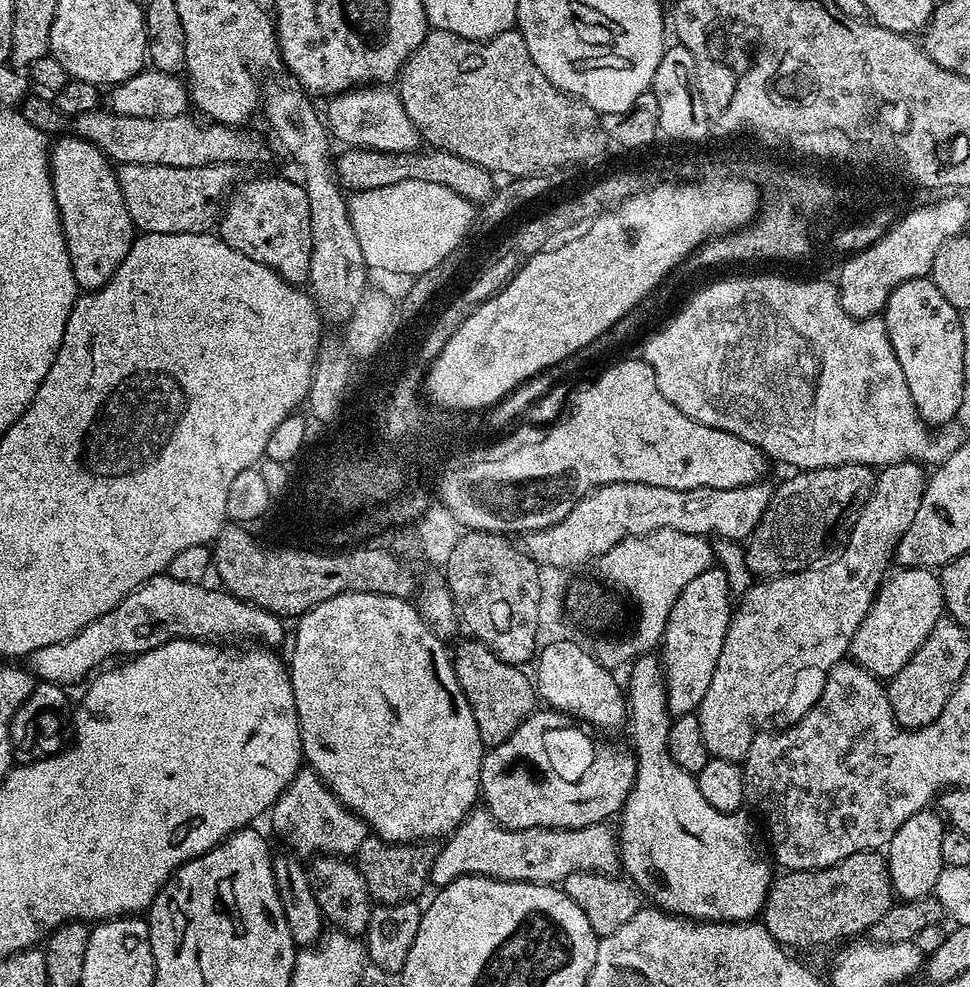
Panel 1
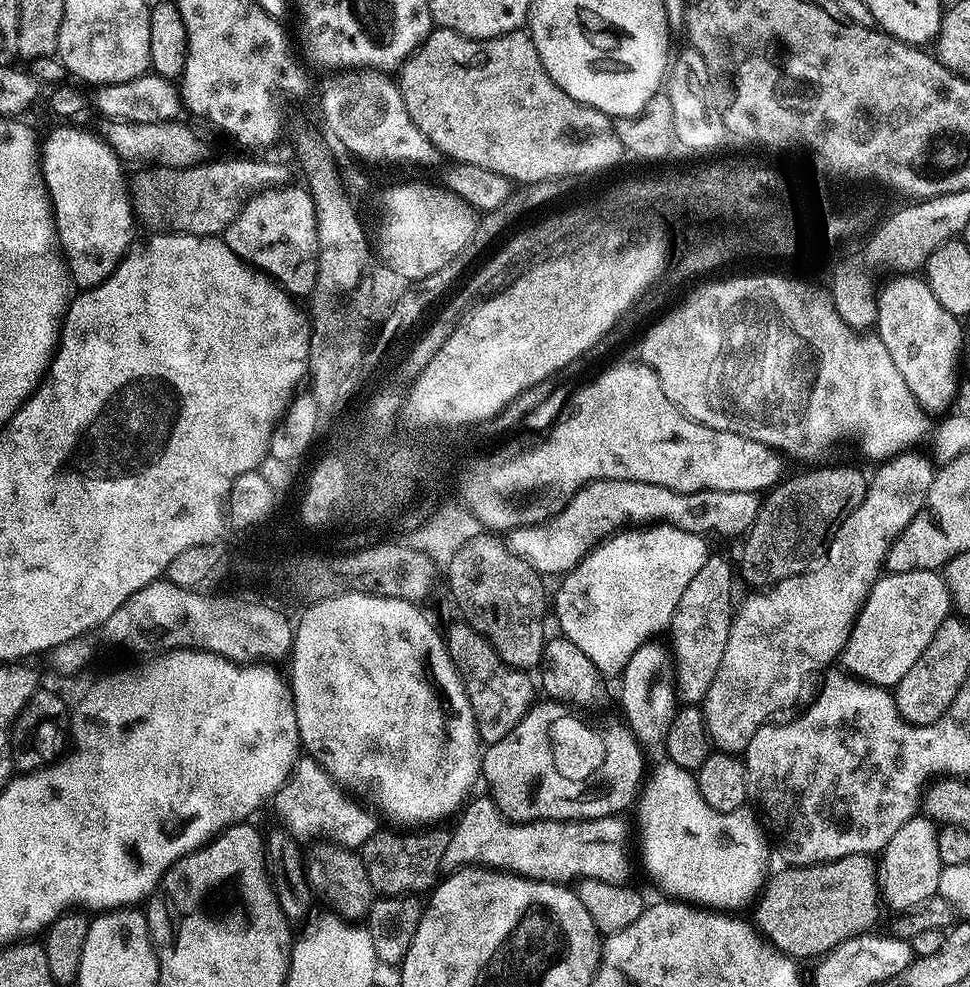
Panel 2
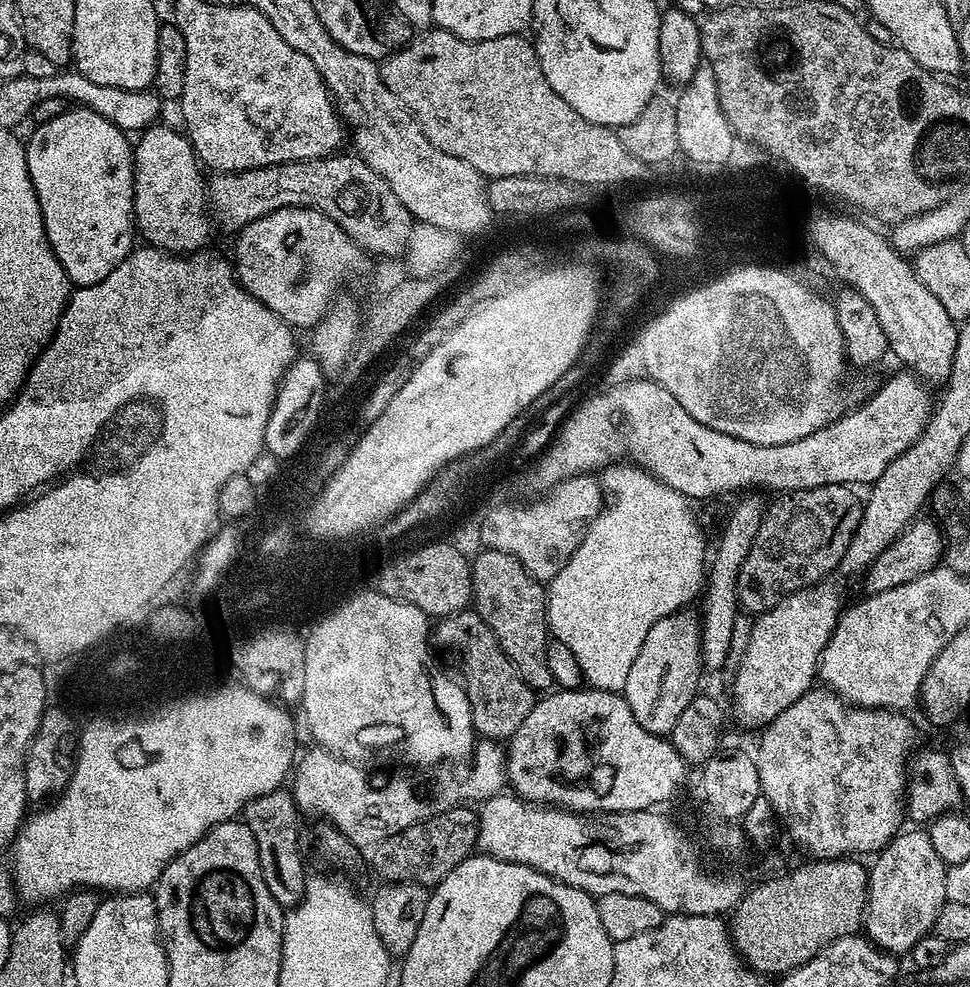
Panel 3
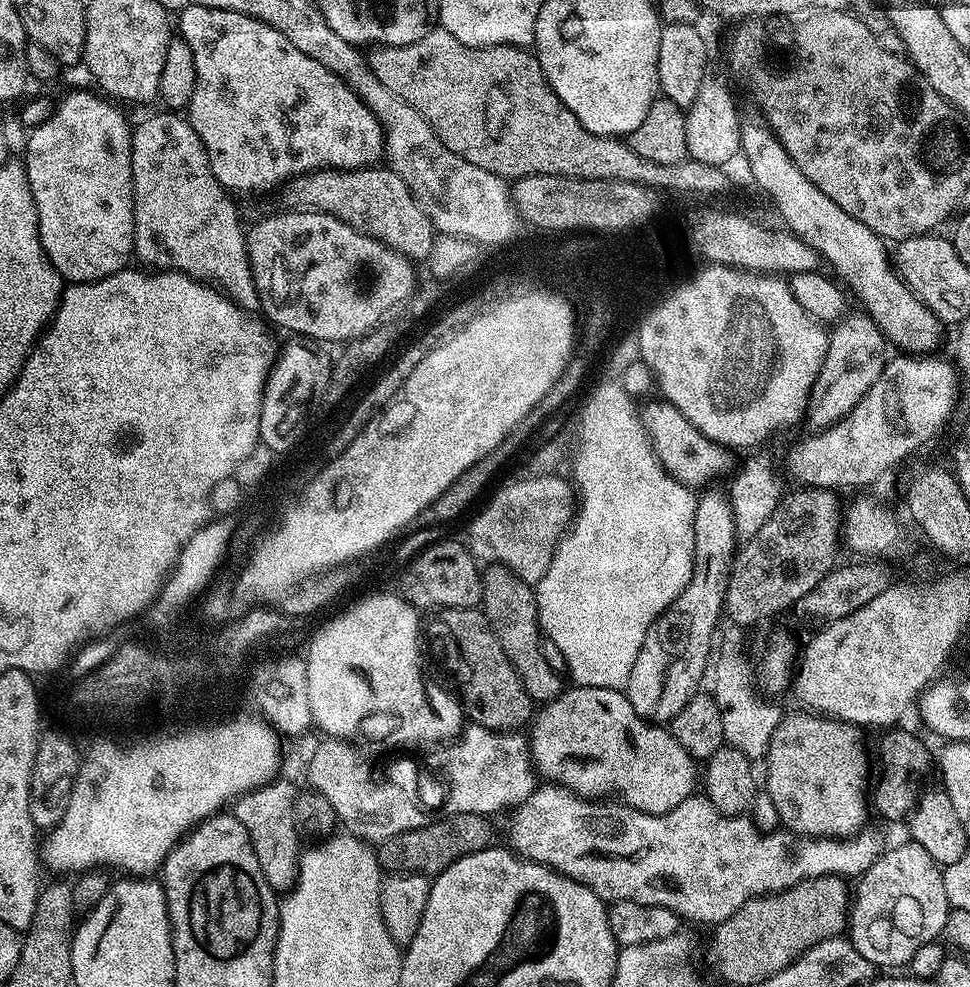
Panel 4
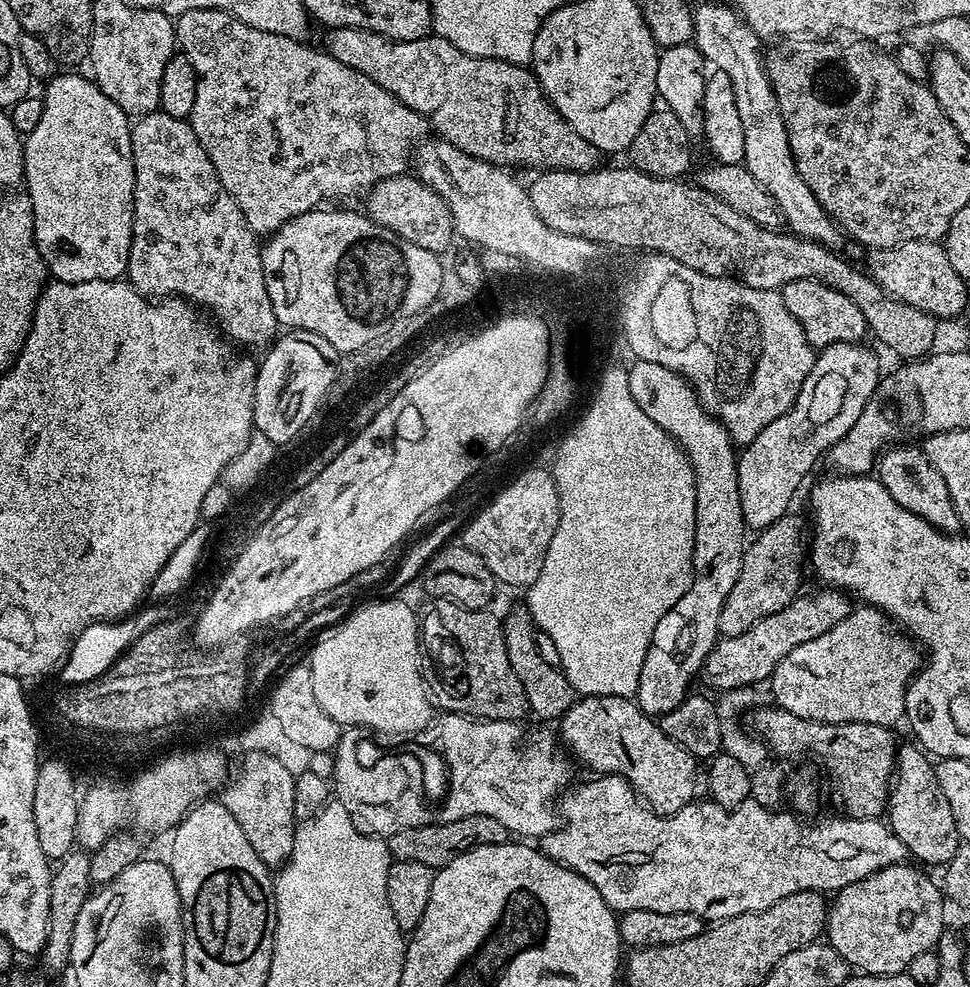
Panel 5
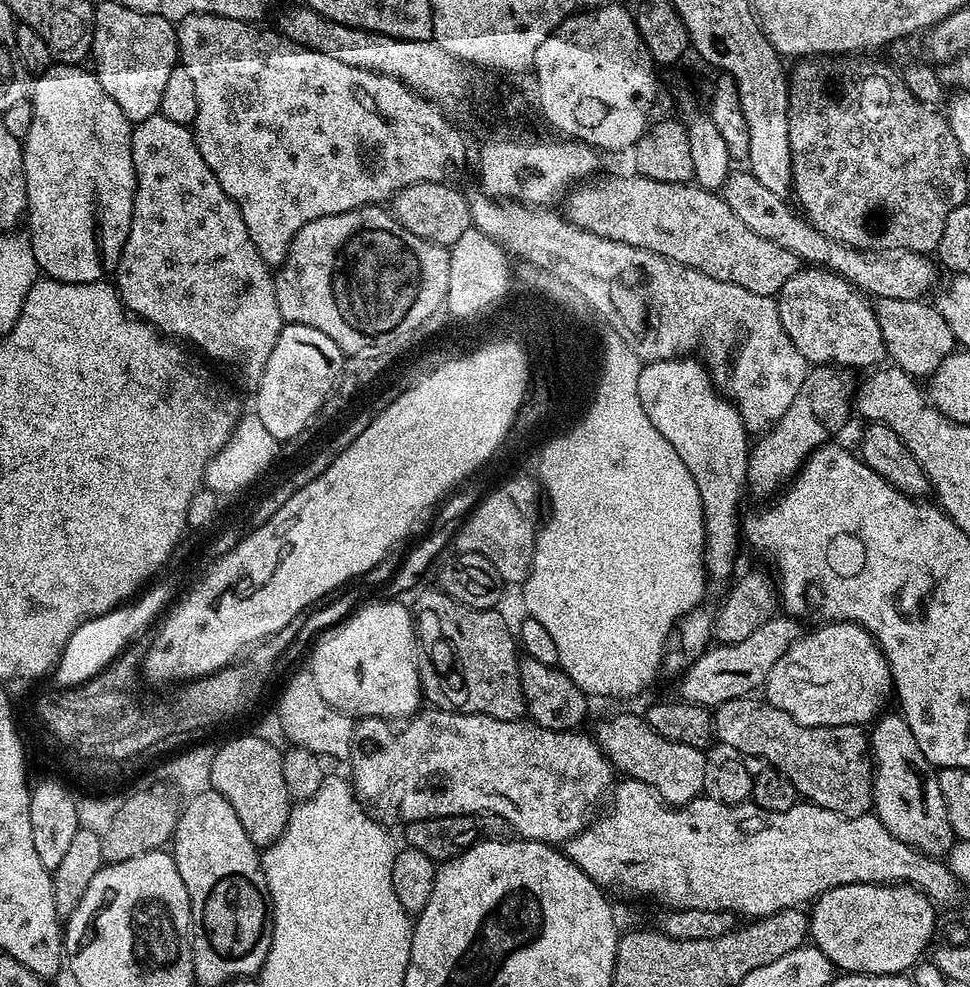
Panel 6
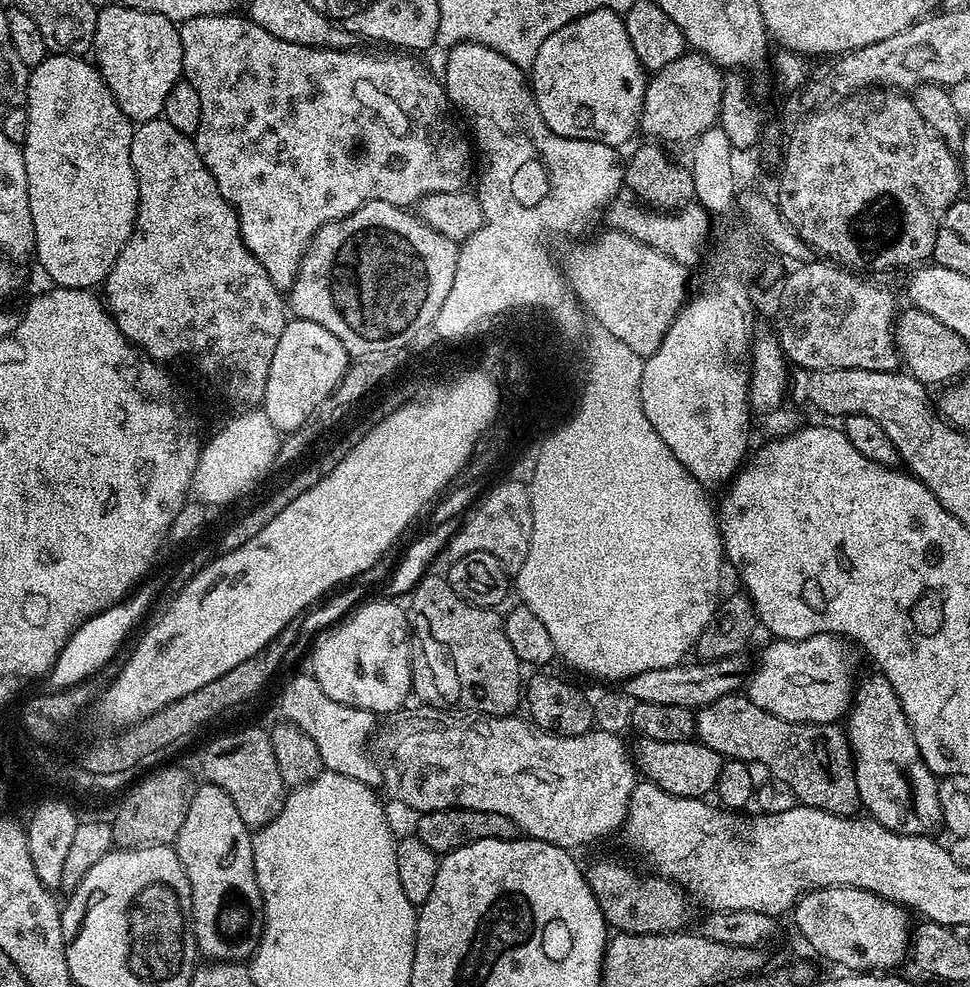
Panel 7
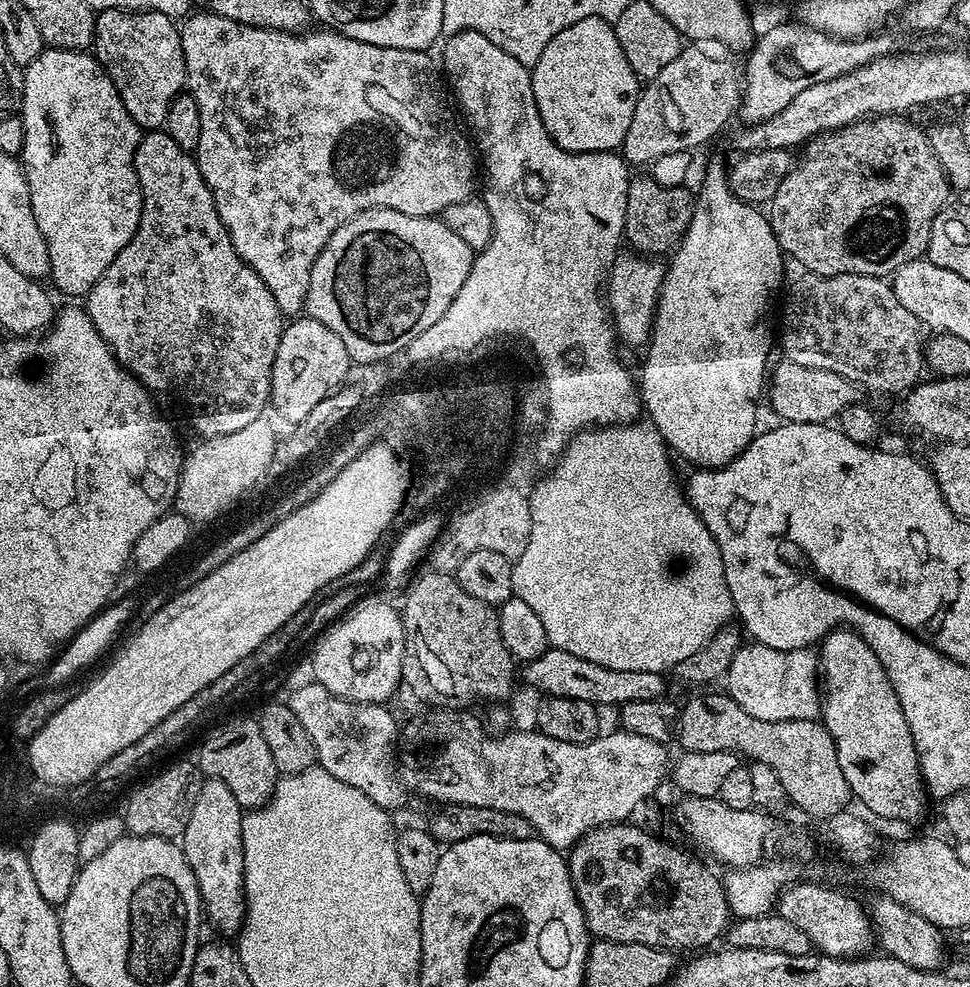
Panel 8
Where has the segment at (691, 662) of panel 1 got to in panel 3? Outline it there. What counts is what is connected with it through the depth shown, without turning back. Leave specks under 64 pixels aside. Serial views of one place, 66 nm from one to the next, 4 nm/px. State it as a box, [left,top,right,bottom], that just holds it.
[700,494,766,669]

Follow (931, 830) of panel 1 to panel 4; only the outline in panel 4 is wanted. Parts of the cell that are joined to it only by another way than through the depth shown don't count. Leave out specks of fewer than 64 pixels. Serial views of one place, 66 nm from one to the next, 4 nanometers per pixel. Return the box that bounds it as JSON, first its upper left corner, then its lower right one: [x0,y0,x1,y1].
[846,842,949,970]

